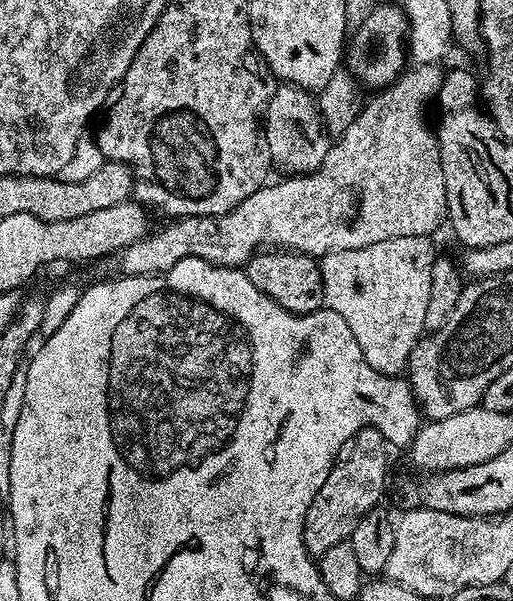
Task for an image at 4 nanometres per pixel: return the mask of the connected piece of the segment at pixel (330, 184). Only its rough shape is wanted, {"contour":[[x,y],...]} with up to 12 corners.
{"contour":[[412,65],[311,174],[216,218],[178,218],[116,259],[320,260],[446,217],[425,123],[445,79]]}

